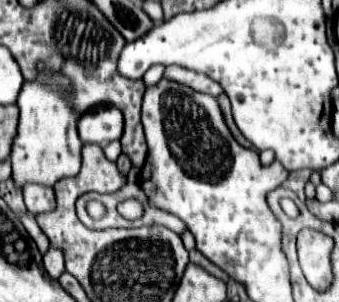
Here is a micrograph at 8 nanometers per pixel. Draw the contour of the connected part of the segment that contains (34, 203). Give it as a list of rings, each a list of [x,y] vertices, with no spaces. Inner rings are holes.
[[[26,185],[24,187],[24,203],[26,209],[34,215],[38,213],[48,213],[56,207],[54,201],[54,191],[52,187],[40,187],[40,185]]]

